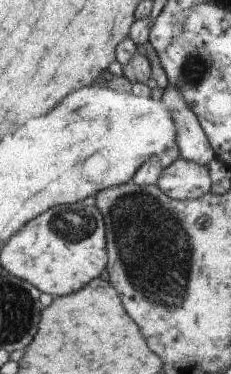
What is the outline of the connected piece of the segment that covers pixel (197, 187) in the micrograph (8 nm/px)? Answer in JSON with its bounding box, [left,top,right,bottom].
[157,156,213,200]

